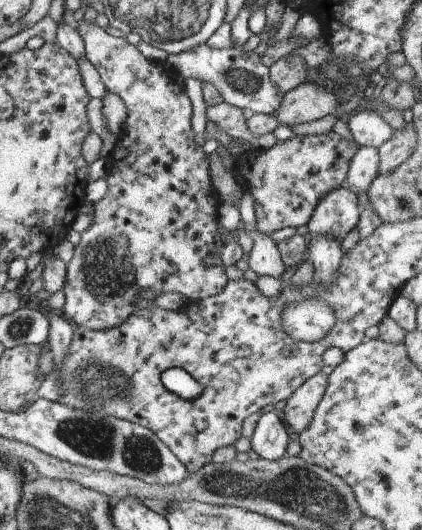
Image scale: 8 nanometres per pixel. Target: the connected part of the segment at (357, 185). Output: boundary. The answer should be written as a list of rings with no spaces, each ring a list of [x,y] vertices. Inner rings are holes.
[[[359,146],[349,161],[345,188],[355,196],[359,192],[366,192],[373,177],[378,174],[378,164],[378,147]]]

